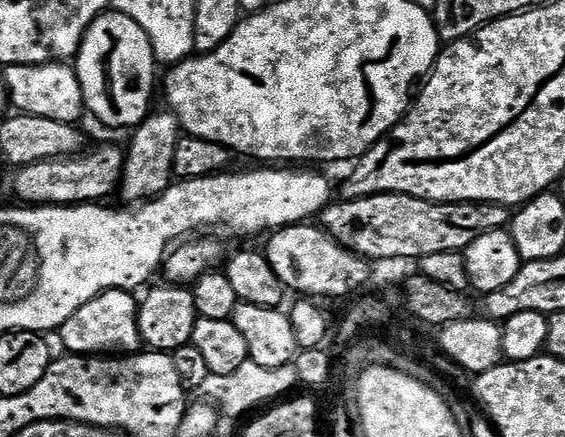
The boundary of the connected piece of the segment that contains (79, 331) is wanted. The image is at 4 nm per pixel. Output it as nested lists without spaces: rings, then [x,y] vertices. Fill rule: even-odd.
[[[106,291],[76,309],[60,329],[66,351],[91,357],[121,357],[141,352],[144,344],[138,329],[139,300],[134,298],[128,291]]]

